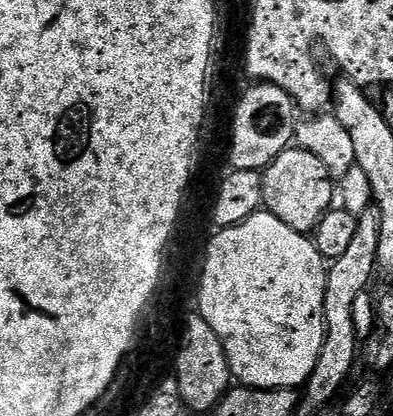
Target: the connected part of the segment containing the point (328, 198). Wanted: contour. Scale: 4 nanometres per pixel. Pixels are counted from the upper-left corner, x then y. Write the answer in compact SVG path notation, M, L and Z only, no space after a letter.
M289 148L262 171L262 206L267 213L278 216L282 224L294 228L294 232L311 235L327 210L334 206L334 179L314 152Z

